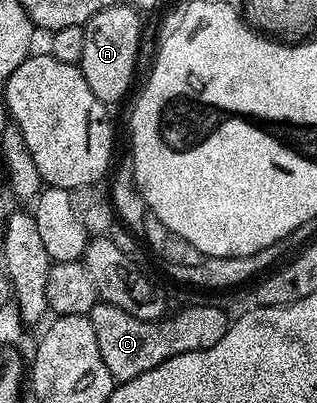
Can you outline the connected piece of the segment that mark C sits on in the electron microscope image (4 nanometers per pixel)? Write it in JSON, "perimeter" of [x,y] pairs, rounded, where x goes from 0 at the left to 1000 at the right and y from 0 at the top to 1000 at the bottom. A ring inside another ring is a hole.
{"perimeter":[[[312,749],[284,772],[281,789],[290,819],[303,819],[303,859],[315,859],[315,888],[328,888],[328,908],[341,908],[341,928],[353,928],[360,945],[382,948],[454,928],[454,918],[505,908],[505,898],[555,878],[681,859],[681,849],[707,839],[732,801],[729,787],[713,782],[716,767],[656,749],[625,754],[615,764],[587,764],[552,784],[527,782],[508,794],[445,794],[416,789],[416,779],[391,779],[391,769],[366,759]]]}

